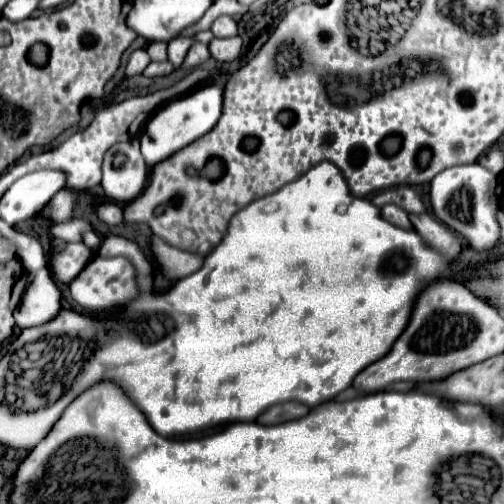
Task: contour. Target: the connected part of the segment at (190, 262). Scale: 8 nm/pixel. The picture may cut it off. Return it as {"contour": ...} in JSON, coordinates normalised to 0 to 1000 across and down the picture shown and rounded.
{"contour":[[[298,466],[298,498],[310,514],[310,522],[321,534],[321,546],[329,554],[337,554],[341,562],[381,546],[389,534],[397,534],[401,526],[401,510],[389,502],[373,502],[373,498],[357,498],[333,482],[325,482],[317,470]]]}

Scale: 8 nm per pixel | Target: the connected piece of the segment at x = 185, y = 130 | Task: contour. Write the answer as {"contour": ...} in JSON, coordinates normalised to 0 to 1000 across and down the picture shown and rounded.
{"contour":[[[417,165],[417,169],[405,169],[401,177],[393,173],[389,181],[337,200],[317,220],[310,220],[310,228],[294,240],[286,268],[278,276],[282,280],[282,308],[294,323],[294,331],[306,331],[310,323],[333,315],[349,300],[365,296],[369,288],[385,284],[389,276],[397,276],[413,260],[421,260],[440,228],[440,185],[444,185],[444,169]]]}

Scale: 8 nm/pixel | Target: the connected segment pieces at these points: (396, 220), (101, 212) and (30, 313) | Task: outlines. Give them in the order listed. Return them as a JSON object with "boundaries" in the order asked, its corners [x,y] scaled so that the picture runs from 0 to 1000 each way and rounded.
{"boundaries":[[[[762,407],[762,411],[754,415],[754,423],[758,423],[758,431],[762,431],[766,438],[774,438],[778,446],[798,450],[798,454],[817,454],[817,442],[813,442],[813,435],[810,435],[810,423],[802,423],[802,415],[794,415],[790,407]]],[[[214,403],[214,407],[202,407],[194,411],[194,431],[214,442],[214,446],[238,446],[246,442],[246,431],[242,431],[242,411],[226,407],[226,403]]],[[[87,530],[67,550],[60,550],[60,565],[28,617],[32,645],[40,653],[87,645],[87,637],[103,637],[103,629],[111,629],[111,621],[119,617],[123,585],[107,565],[95,530]]]]}

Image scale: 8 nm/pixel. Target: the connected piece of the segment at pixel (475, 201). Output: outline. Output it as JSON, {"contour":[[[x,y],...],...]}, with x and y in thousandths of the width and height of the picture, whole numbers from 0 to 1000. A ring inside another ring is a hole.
{"contour":[[[952,323],[905,327],[869,343],[853,363],[853,403],[861,427],[893,454],[921,466],[944,498],[964,498],[992,474],[992,446],[984,438],[984,347]]]}

